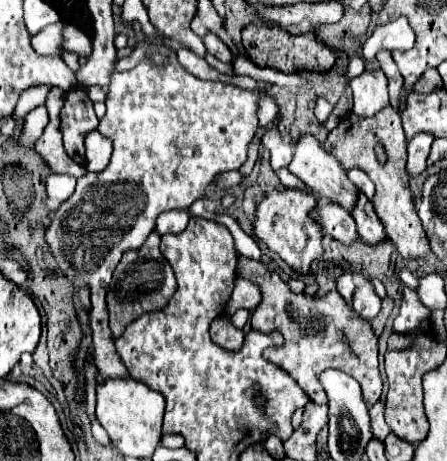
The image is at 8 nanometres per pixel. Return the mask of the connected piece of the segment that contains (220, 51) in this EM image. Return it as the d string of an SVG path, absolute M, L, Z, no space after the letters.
M209 33L209 35L203 37L203 41L205 41L207 51L209 51L211 55L215 55L219 61L223 61L223 63L231 63L231 61L233 61L233 53L231 53L231 49L229 49L217 35Z

